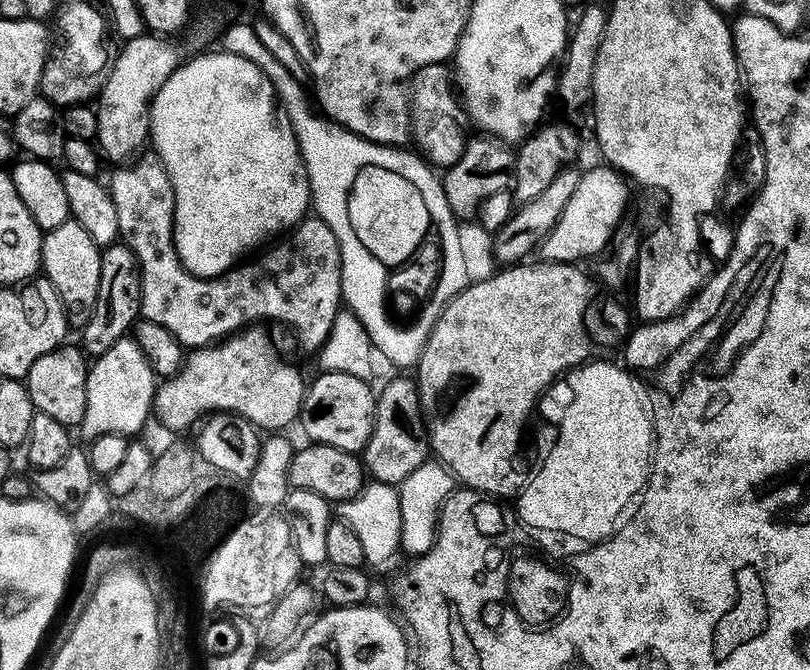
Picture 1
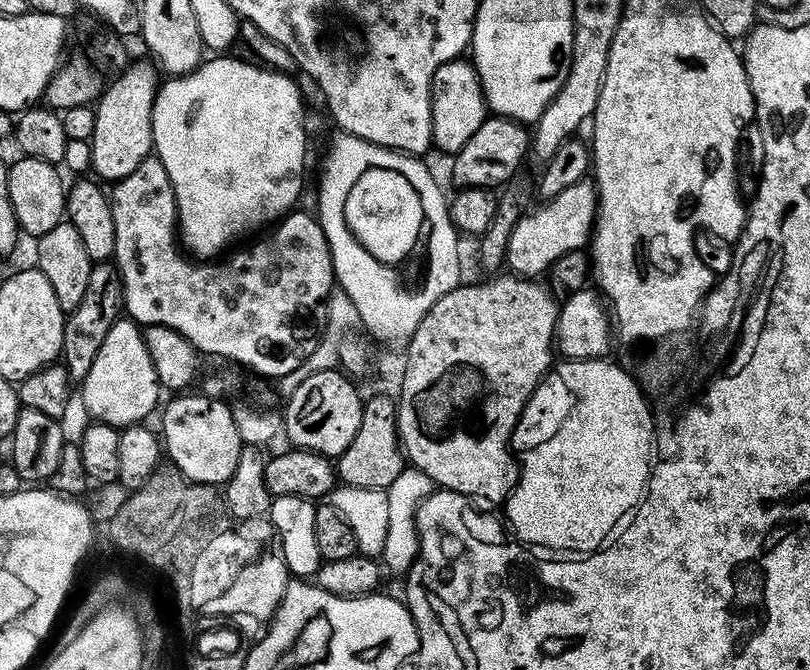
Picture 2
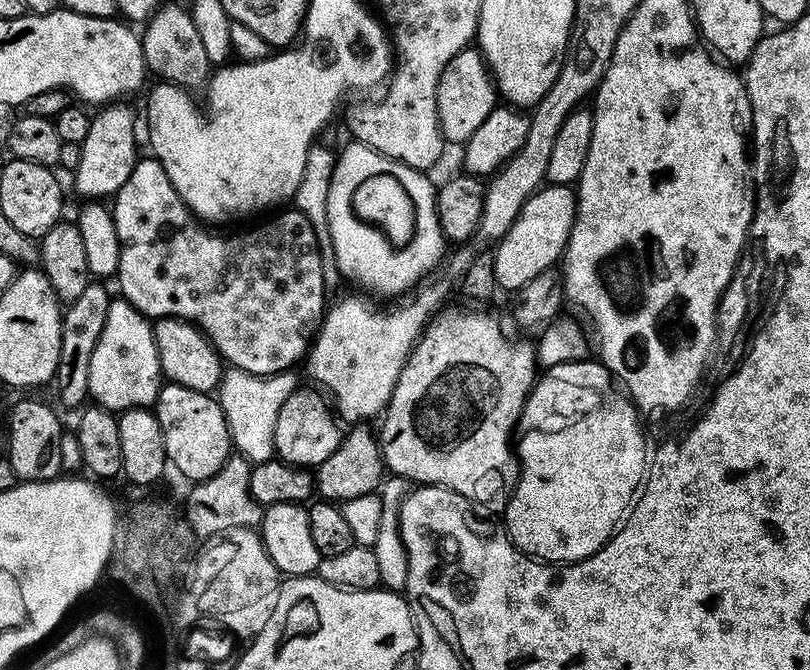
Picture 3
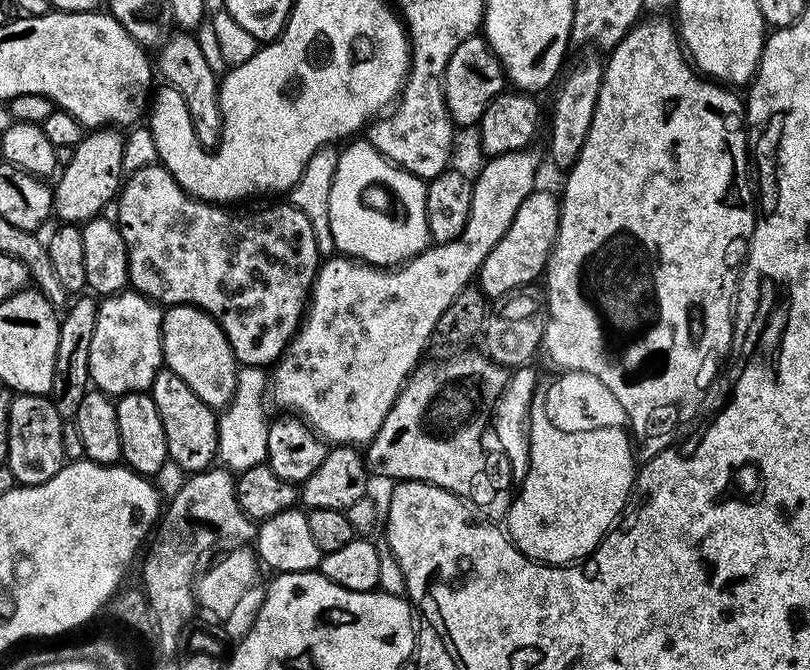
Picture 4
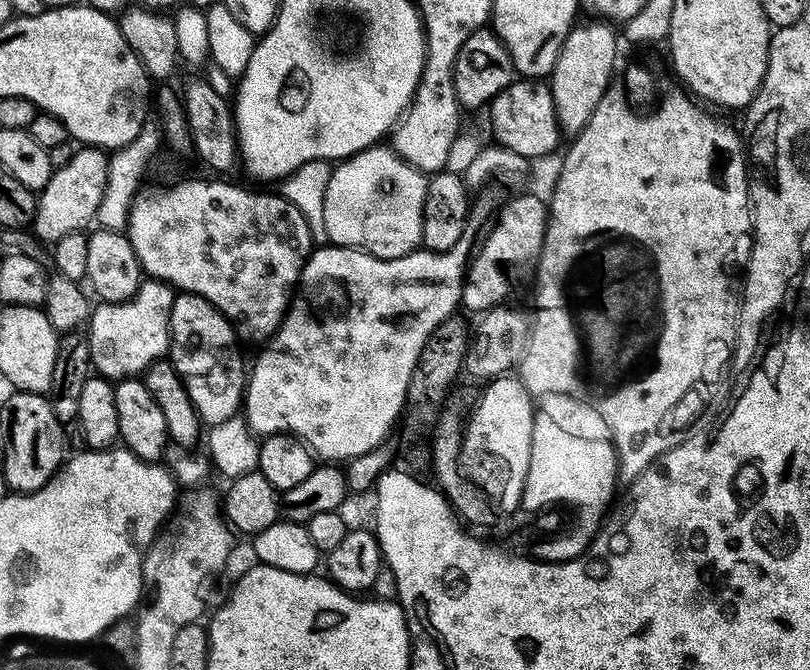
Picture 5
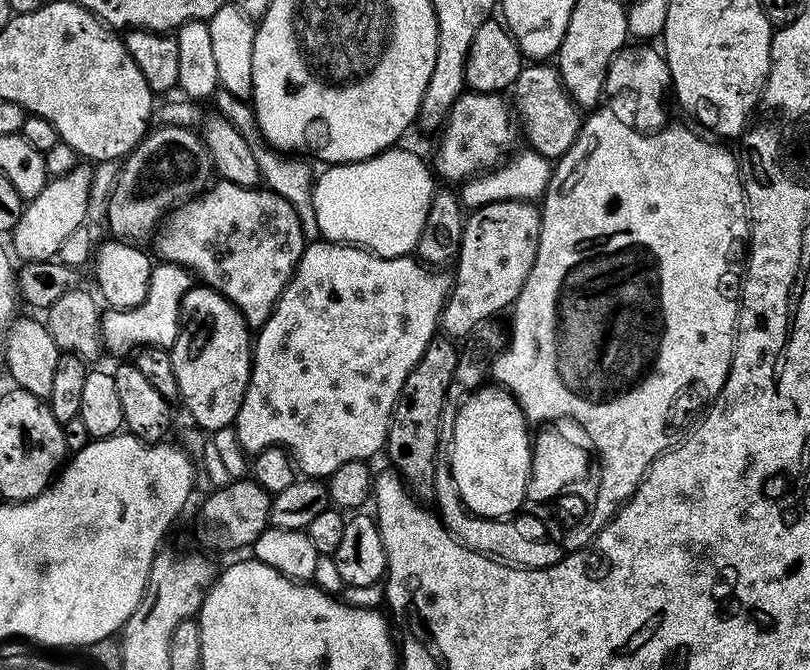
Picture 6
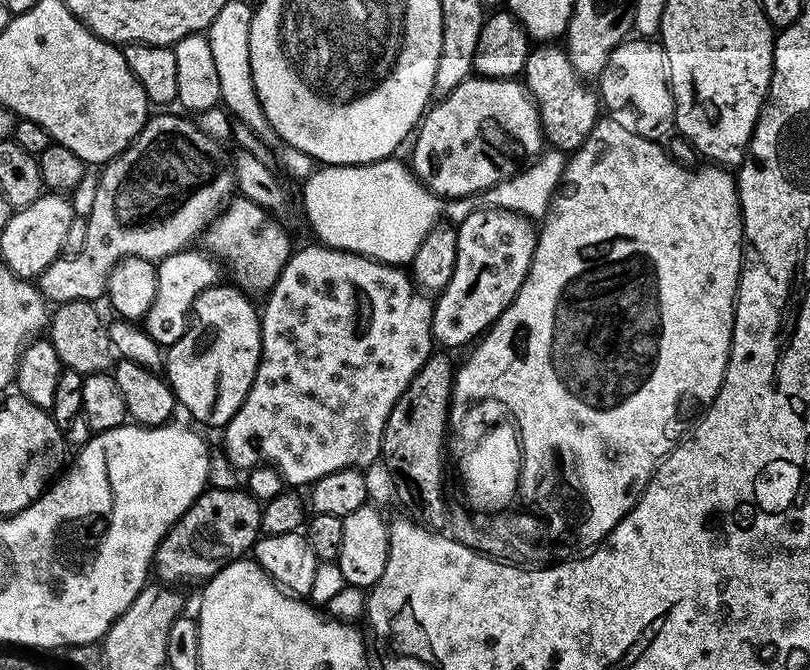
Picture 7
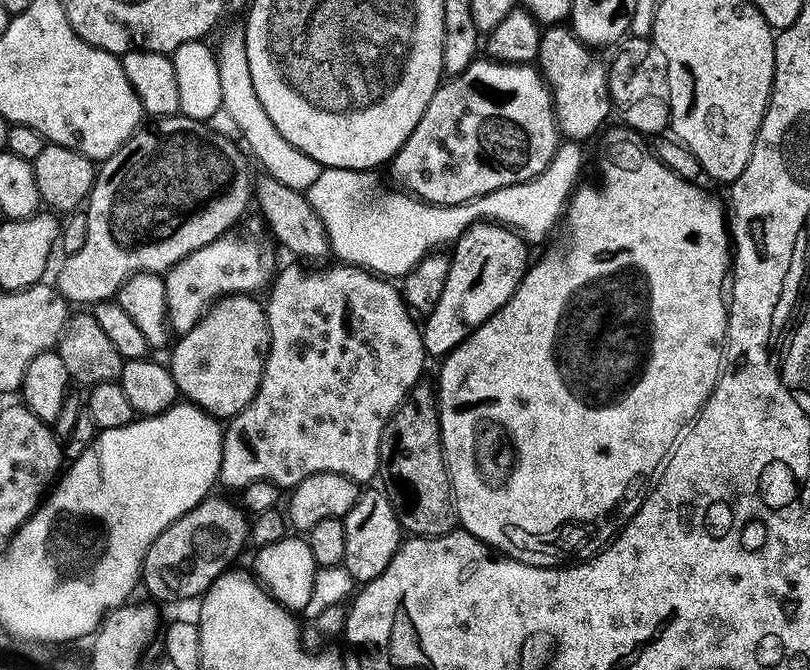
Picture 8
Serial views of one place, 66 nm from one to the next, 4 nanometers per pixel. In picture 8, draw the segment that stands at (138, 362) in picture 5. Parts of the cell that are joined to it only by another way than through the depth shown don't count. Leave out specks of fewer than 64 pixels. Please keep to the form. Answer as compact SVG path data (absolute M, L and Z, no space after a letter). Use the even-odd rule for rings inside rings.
M255 219L249 224L241 223L238 230L225 232L220 239L202 246L202 250L186 254L186 258L163 273L168 327L173 333L189 332L218 298L260 294L271 285L278 271L278 245L264 220Z

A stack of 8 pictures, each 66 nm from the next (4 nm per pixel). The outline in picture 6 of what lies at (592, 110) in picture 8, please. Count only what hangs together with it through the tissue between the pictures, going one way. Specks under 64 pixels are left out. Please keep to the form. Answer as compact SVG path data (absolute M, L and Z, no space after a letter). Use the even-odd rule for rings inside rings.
M525 63L516 83L510 89L510 104L522 125L523 139L524 136L528 139L527 147L531 151L542 154L550 162L555 162L566 154L566 150L570 150L570 146L574 146L580 133L582 112L568 97L560 74L551 63Z

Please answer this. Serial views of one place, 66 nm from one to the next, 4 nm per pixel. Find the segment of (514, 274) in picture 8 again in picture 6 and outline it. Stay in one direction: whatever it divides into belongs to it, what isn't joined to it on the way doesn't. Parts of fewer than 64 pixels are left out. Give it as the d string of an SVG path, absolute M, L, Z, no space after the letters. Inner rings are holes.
M492 200L484 204L472 217L463 221L464 232L461 234L460 255L454 261L456 280L451 281L448 300L442 313L442 328L449 337L464 338L474 326L483 320L499 317L503 308L511 309L515 305L518 294L534 266L534 258L538 254L538 238L540 237L540 208L527 200Z

